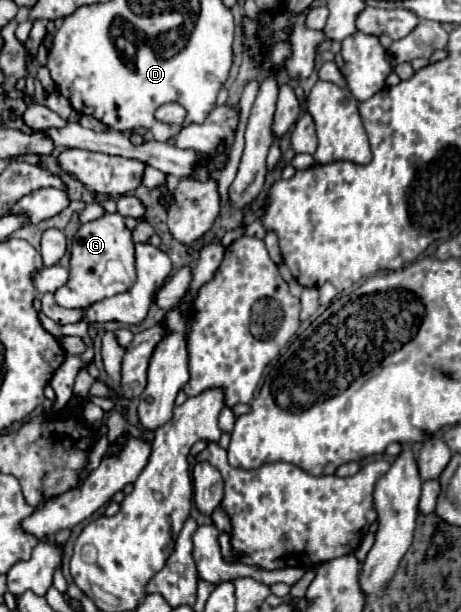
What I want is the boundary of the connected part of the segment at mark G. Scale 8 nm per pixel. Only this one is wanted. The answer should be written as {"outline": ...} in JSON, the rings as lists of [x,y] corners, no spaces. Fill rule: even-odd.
{"outline":[[[104,213],[100,219],[82,225],[74,235],[70,247],[70,277],[68,283],[54,293],[54,297],[60,307],[86,309],[96,301],[128,291],[134,281],[136,281],[136,271],[134,271],[132,233],[130,229],[126,229],[124,217],[120,213]],[[110,261],[122,263],[126,273],[106,273]]]}

